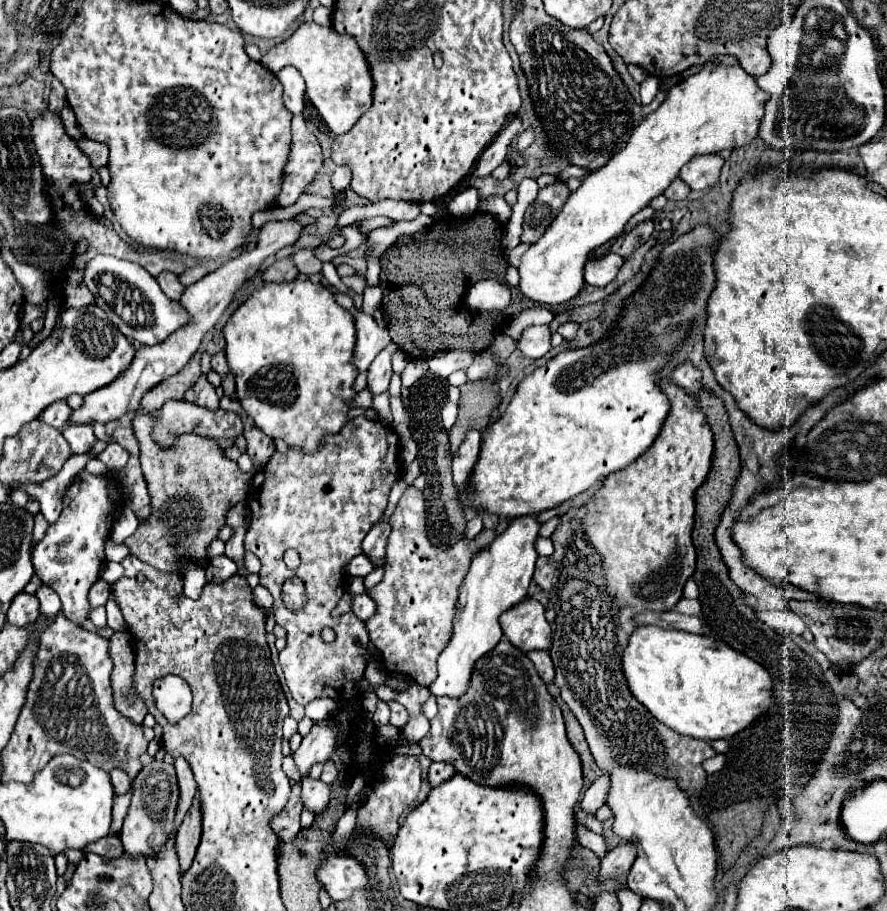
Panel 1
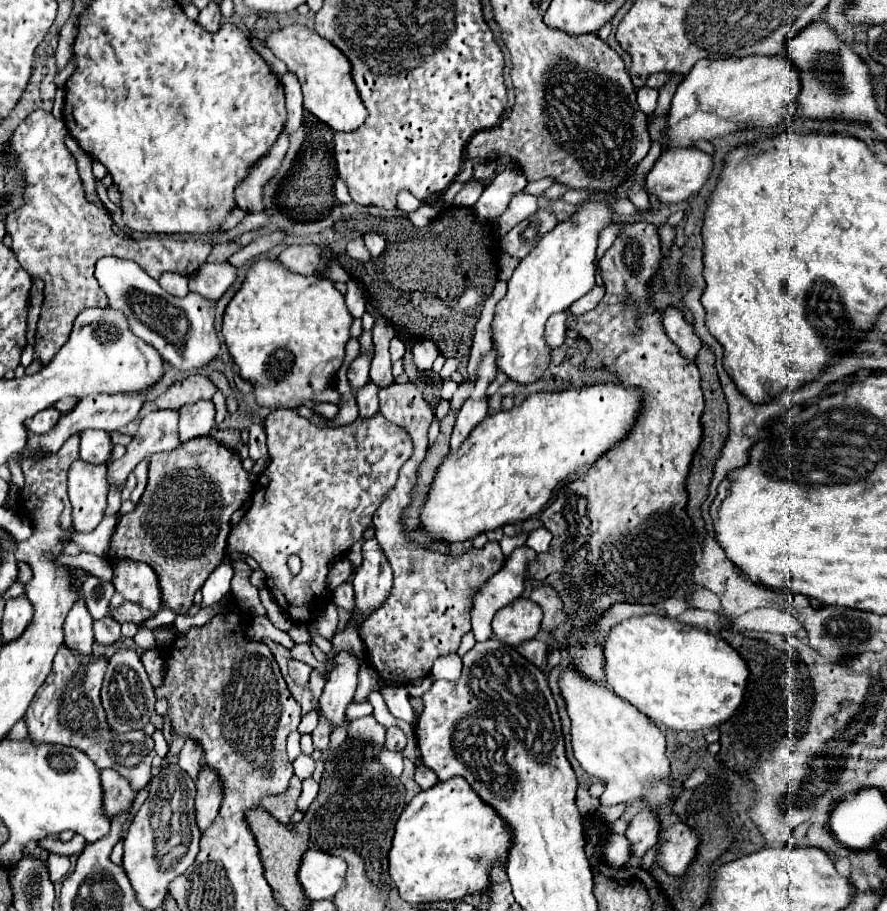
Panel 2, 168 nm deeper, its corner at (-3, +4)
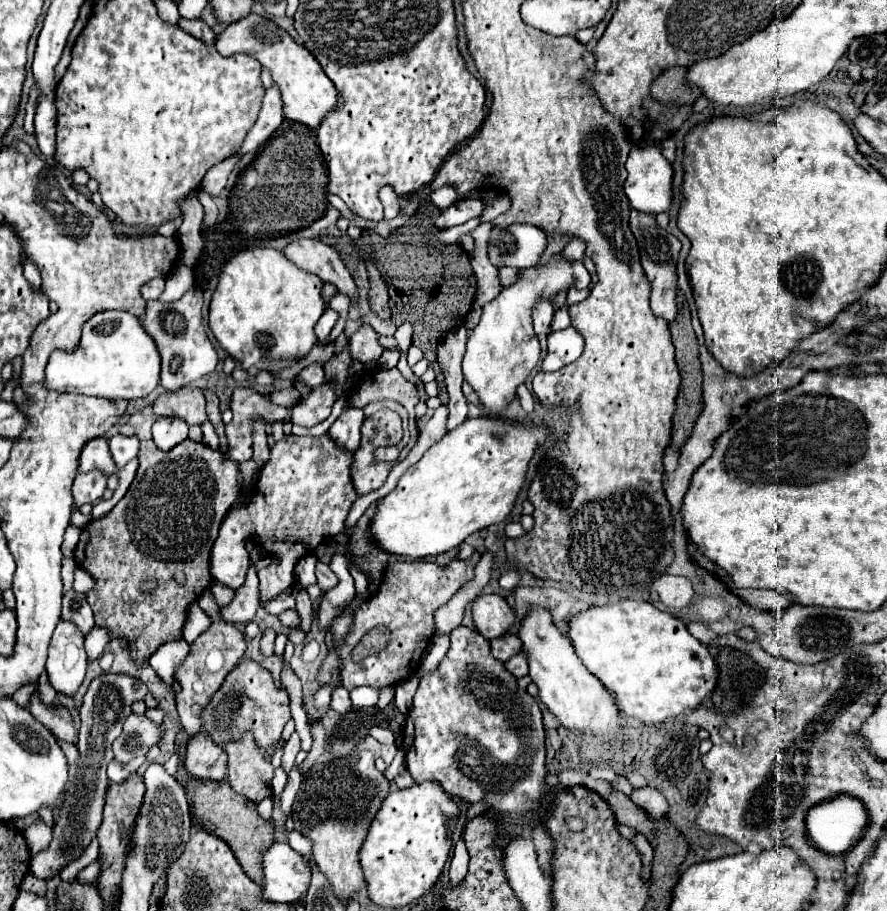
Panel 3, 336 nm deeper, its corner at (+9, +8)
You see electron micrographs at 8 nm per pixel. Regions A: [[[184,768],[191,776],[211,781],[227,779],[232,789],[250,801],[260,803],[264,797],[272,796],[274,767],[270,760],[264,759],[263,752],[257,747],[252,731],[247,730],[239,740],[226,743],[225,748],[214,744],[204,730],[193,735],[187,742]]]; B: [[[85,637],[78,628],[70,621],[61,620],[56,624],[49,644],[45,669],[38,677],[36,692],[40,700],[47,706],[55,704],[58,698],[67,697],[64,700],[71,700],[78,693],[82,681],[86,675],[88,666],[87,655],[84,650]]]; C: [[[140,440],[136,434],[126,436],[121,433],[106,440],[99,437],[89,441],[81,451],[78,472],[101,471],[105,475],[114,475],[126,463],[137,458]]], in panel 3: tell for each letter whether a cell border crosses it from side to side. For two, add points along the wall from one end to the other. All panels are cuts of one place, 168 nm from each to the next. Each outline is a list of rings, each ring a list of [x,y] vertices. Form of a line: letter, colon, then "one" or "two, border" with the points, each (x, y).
A: two, border (225, 748), (227, 754), (226, 778)
B: two, border (45, 667), (48, 683), (59, 697)
C: two, border (107, 441), (111, 455), (117, 469)

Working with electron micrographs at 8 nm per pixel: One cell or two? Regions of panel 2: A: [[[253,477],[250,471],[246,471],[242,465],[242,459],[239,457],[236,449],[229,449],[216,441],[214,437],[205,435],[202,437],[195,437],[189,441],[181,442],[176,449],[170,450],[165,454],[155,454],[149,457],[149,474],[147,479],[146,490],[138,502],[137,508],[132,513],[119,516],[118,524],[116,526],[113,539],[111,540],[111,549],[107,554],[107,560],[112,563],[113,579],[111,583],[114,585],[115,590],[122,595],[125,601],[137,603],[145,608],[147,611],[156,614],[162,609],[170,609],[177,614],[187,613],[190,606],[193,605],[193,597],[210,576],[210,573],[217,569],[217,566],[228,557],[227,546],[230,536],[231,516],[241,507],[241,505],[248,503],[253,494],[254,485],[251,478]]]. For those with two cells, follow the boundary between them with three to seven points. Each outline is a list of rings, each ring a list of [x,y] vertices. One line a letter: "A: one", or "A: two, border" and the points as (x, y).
A: two, border (111, 562), (117, 559), (133, 559), (145, 562), (157, 576), (165, 607)

